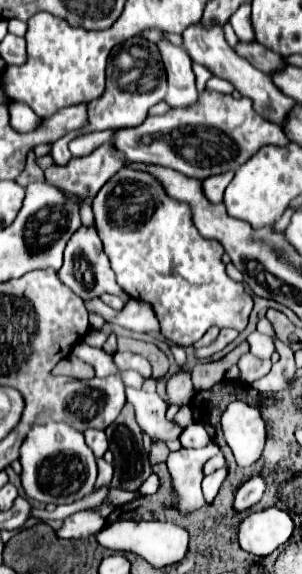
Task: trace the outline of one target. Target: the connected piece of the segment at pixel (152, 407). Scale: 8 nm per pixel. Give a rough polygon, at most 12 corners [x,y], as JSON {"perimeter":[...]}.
{"perimeter":[[126,388],[144,432],[160,444],[182,434],[158,394]]}

